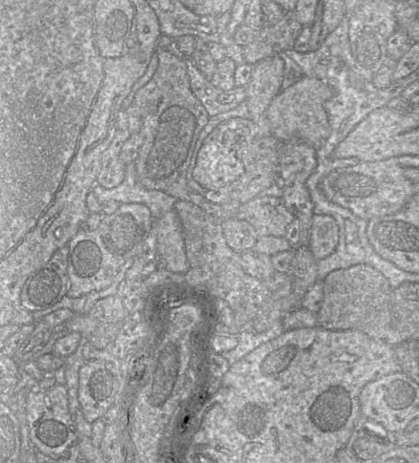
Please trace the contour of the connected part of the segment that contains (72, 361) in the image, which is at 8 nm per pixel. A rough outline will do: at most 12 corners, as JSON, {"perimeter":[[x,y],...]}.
{"perimeter":[[81,337],[76,351],[64,359],[69,411],[80,409],[79,371],[90,360],[92,344]]}

